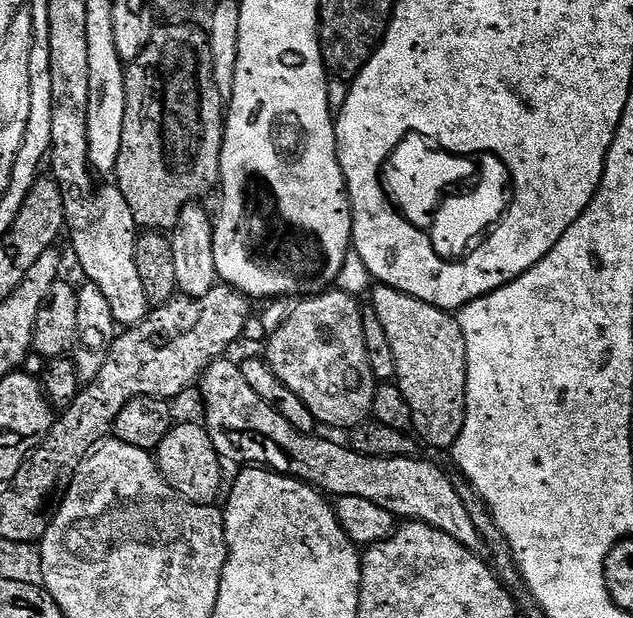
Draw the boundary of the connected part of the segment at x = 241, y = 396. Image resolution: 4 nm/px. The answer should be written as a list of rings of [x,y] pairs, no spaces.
[[[220,359],[213,361],[210,367],[201,375],[203,385],[203,409],[207,412],[205,428],[209,439],[213,439],[213,447],[218,451],[224,462],[240,461],[243,467],[266,467],[277,473],[286,473],[288,477],[295,477],[299,481],[306,481],[308,485],[332,498],[356,497],[357,499],[369,499],[369,503],[377,503],[377,507],[385,507],[397,519],[407,521],[423,521],[429,527],[437,527],[437,531],[445,531],[461,543],[469,551],[482,554],[485,546],[477,527],[473,527],[473,519],[469,511],[465,511],[465,503],[461,503],[459,485],[447,478],[443,469],[438,469],[431,461],[422,461],[419,455],[413,457],[371,457],[367,453],[359,453],[354,447],[347,449],[330,441],[327,437],[312,435],[297,431],[279,414],[278,409],[269,407],[249,383],[245,383],[245,375],[241,375],[239,365],[236,362]]]

